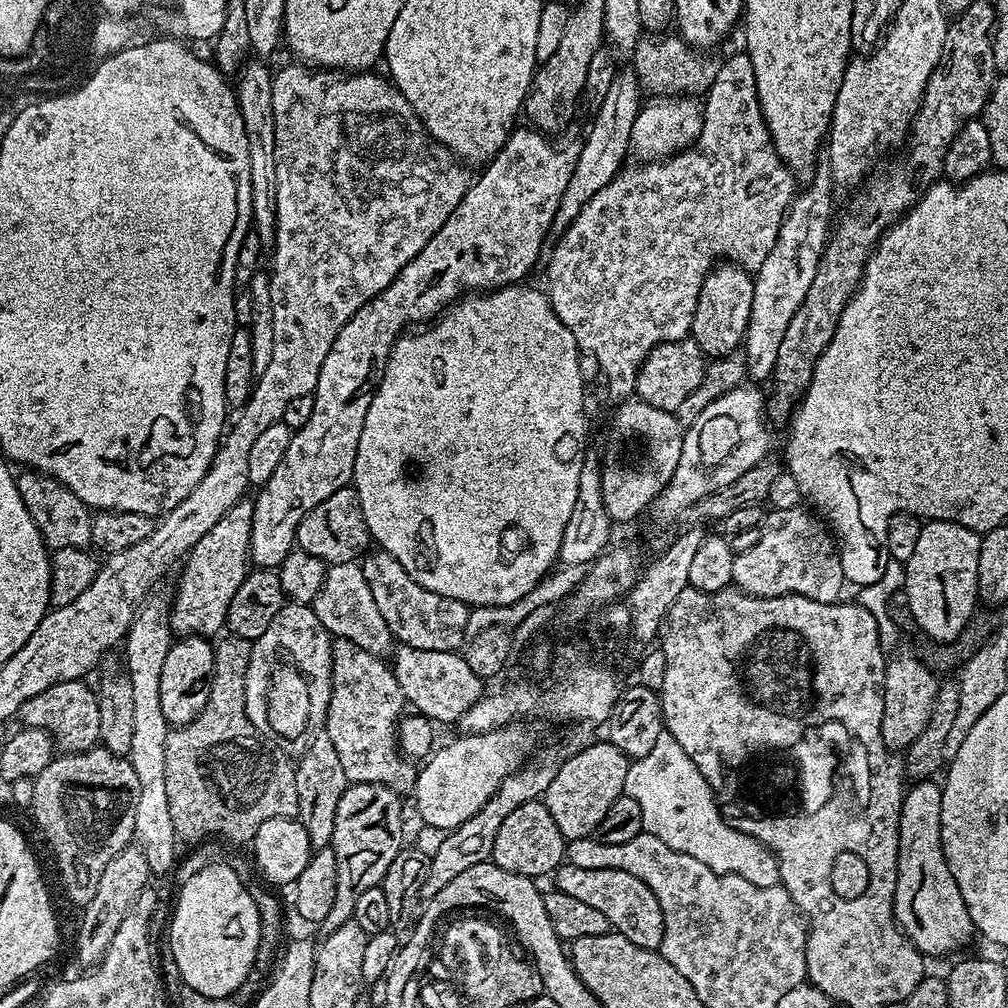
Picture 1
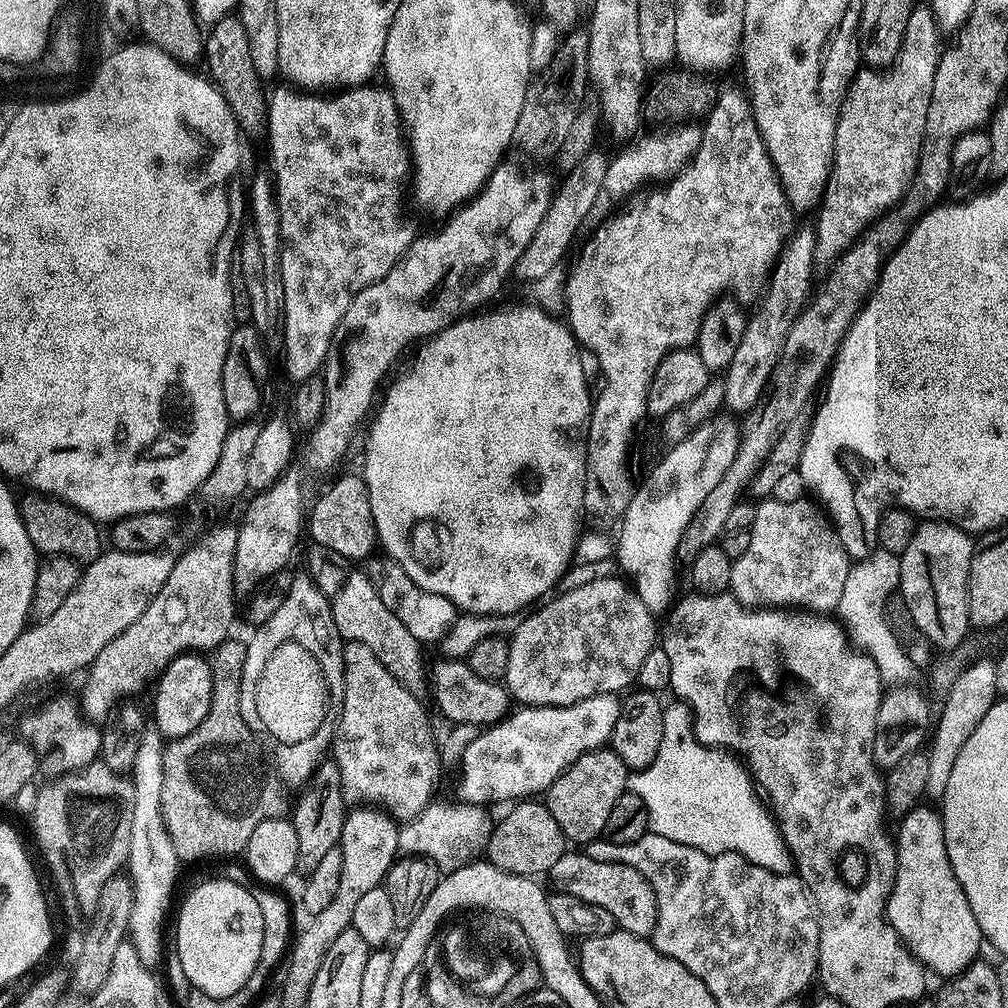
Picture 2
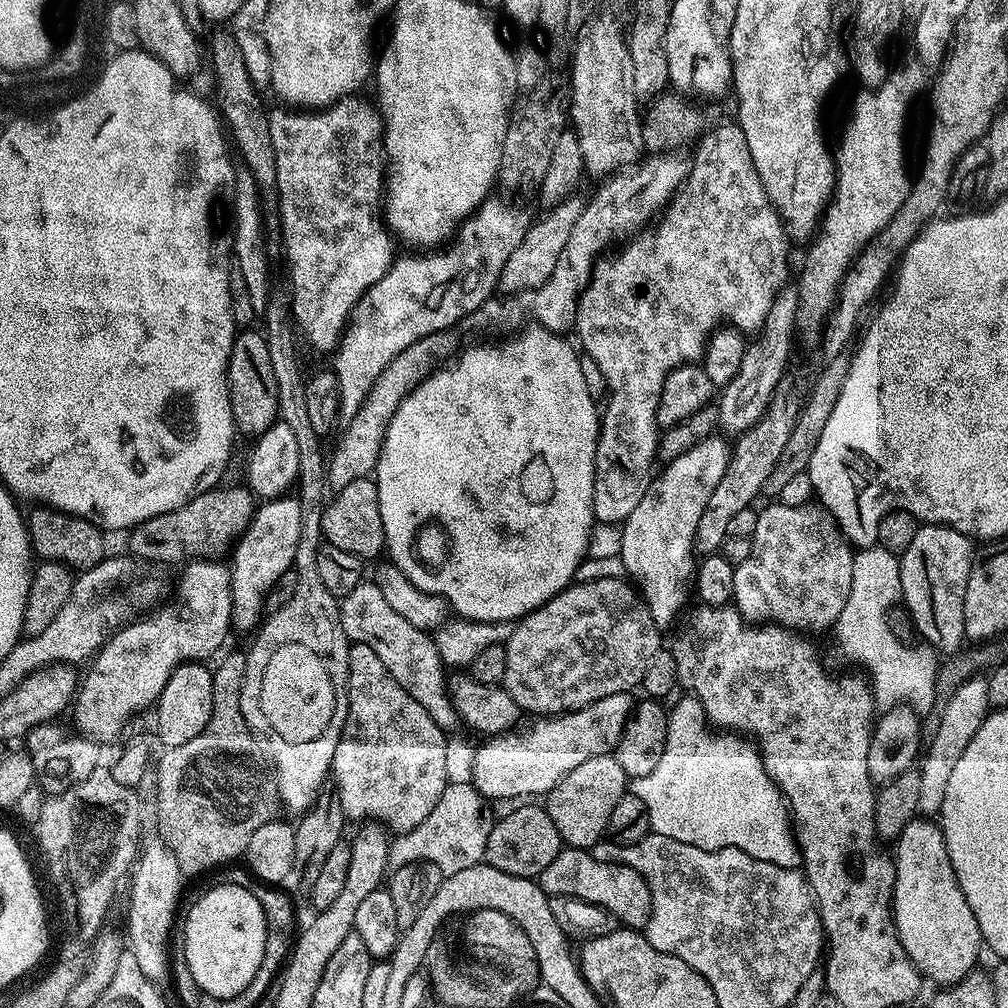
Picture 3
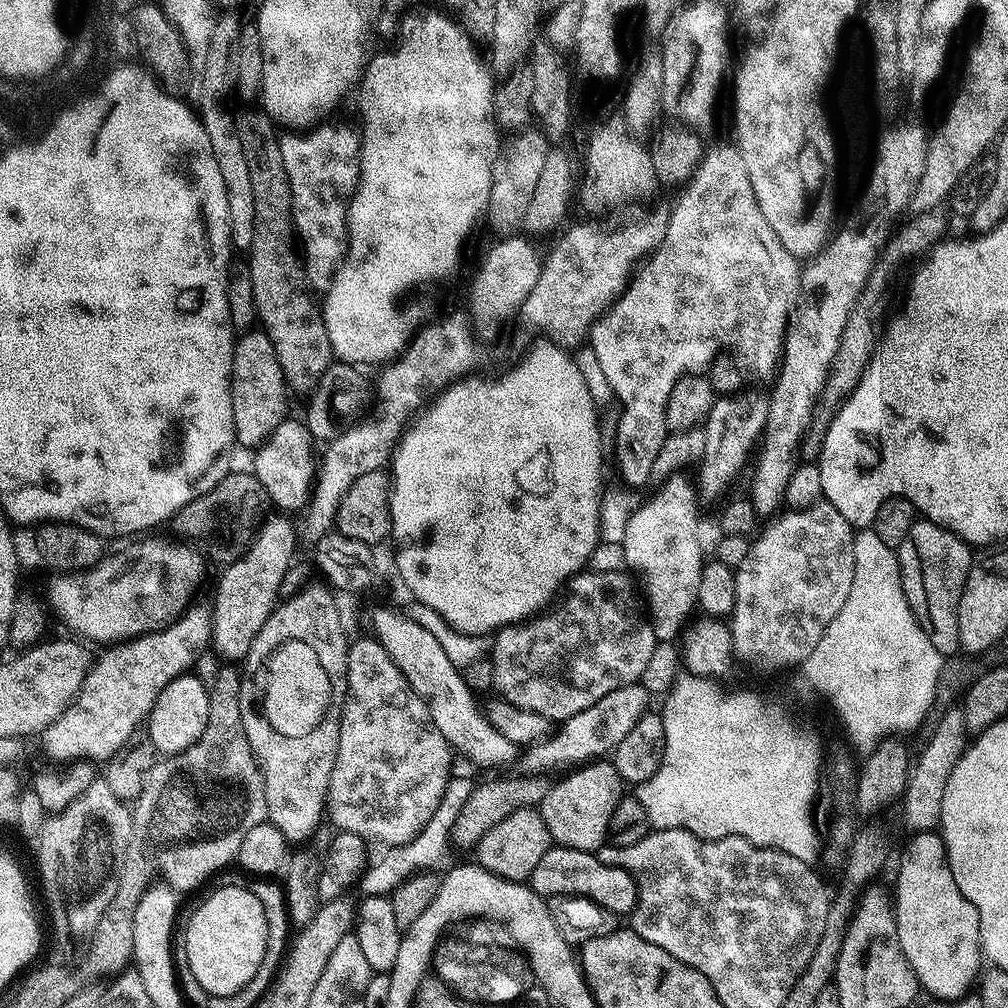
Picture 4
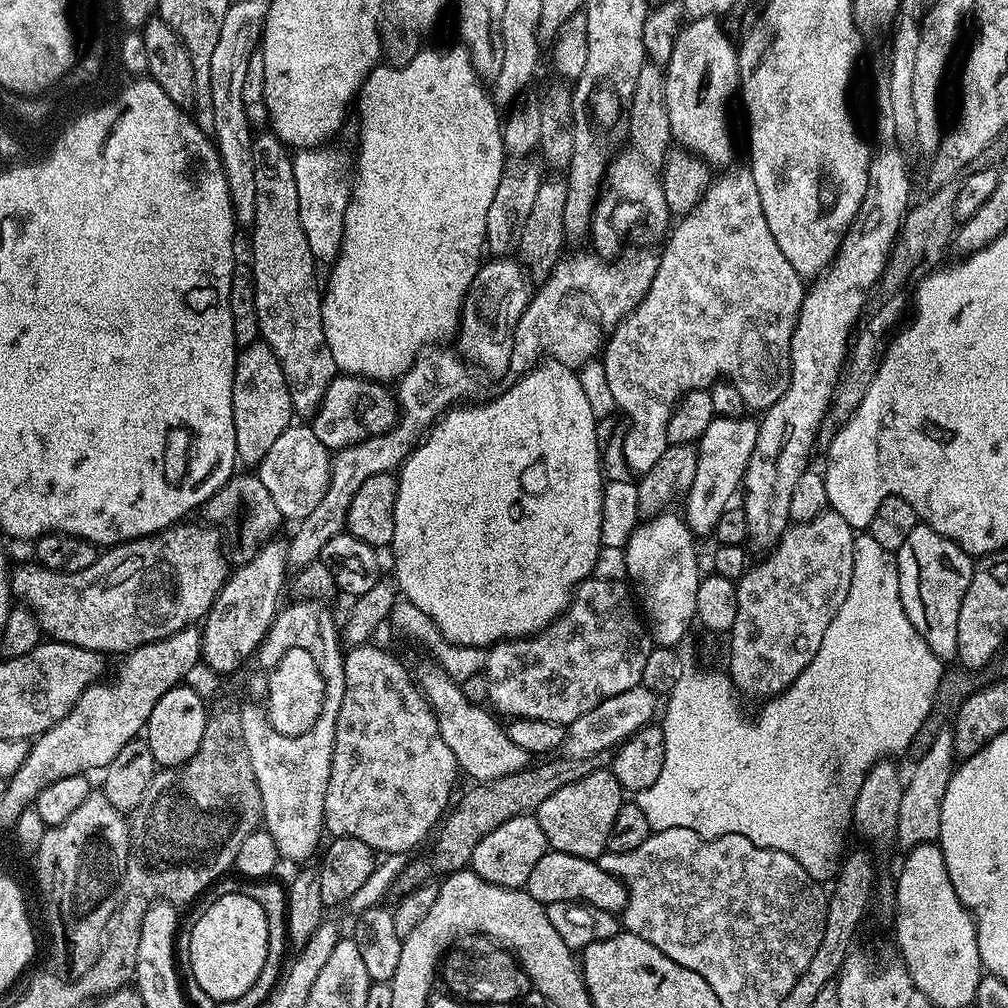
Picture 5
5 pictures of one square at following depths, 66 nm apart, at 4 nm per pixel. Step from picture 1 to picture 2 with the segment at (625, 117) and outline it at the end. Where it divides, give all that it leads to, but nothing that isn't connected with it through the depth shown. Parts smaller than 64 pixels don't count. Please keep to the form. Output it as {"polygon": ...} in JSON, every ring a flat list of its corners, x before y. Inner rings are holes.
{"polygon":[[593,150,581,160,575,161,564,181,559,181,558,191,553,195,552,205,548,207,543,225,538,228,530,246,526,248,519,263,516,264,515,275,524,280,544,280,564,260,576,231,588,220,596,199,604,192,606,172,610,161,609,153]]}

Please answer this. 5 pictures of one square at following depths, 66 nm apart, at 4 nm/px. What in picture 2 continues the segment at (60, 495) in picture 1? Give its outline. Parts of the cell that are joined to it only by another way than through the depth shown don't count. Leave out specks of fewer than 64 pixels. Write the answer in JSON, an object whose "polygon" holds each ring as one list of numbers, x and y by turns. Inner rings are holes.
{"polygon":[[33,490,25,493,25,496,21,495,18,500,22,526,26,526,26,534,30,534,30,542,34,542,41,557,65,556,81,566,87,566,105,551,106,544,102,539,101,525,91,516,56,496,47,496]]}

